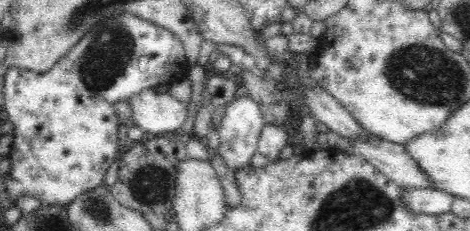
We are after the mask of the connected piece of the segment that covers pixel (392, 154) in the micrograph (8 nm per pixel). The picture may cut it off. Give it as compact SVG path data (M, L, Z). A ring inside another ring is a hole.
M379 137L355 138L349 140L354 153L363 156L371 165L390 178L401 188L433 188L433 181L406 152L401 144L395 144Z

